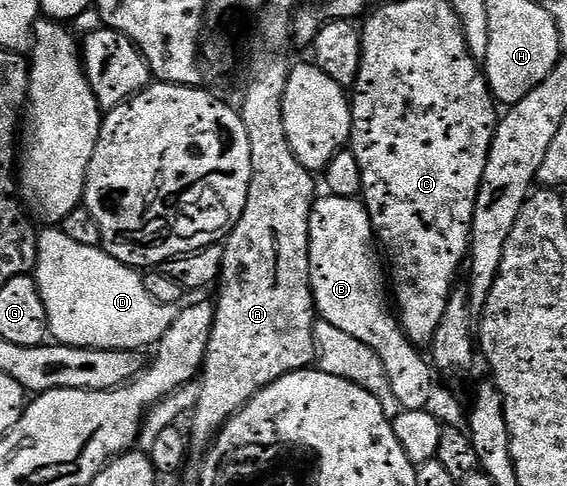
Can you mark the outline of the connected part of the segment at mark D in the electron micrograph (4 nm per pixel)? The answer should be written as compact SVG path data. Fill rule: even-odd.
M46 226L38 234L36 279L46 307L51 337L73 348L125 348L143 350L157 345L172 326L179 309L161 304L146 289L141 271L121 264L102 248L72 242L61 227Z

